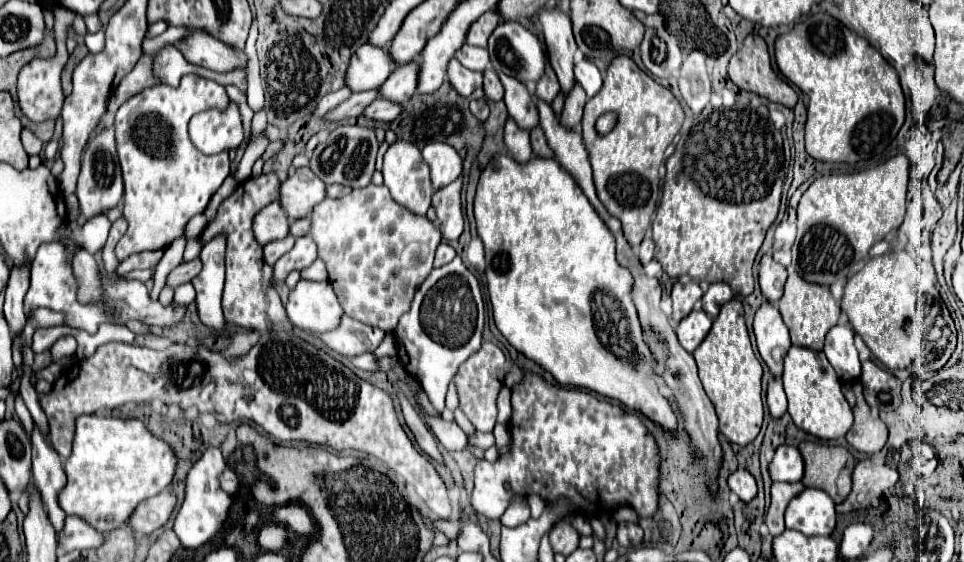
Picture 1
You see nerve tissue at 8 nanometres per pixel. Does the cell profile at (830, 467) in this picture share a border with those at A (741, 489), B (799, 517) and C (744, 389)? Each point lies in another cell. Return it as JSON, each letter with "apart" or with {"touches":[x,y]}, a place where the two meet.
{"A":"apart","B":{"touches":[824,492]},"C":"apart"}

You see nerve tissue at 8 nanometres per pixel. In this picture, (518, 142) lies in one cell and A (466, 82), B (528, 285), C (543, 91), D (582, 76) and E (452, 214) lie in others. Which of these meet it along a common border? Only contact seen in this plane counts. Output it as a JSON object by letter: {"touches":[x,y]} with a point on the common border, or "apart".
{"A":"apart","B":{"touches":[517,160]},"C":"apart","D":"apart","E":"apart"}

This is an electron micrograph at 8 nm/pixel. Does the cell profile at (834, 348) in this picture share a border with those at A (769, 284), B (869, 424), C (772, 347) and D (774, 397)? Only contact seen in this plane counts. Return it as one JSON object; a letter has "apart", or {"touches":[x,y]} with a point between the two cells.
{"A":"apart","B":{"touches":[850,379]},"C":"apart","D":"apart"}

